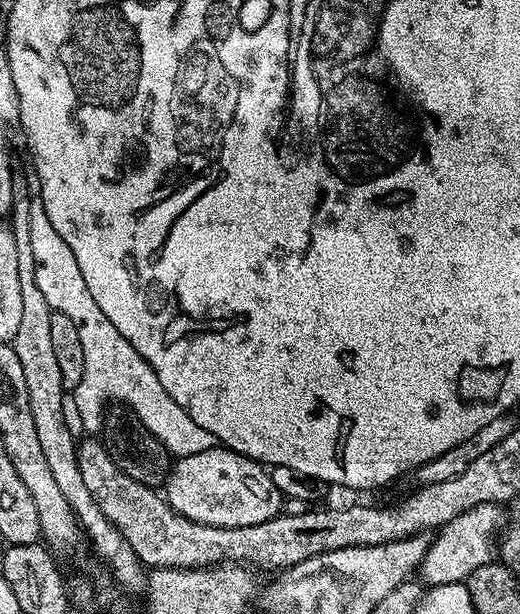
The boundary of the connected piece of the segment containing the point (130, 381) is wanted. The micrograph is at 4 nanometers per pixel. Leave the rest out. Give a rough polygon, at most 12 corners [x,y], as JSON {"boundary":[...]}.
{"boundary":[[40,201],[28,226],[35,282],[75,325],[83,377],[71,407],[85,433],[114,399],[170,456],[213,435],[175,405],[111,325]]}

